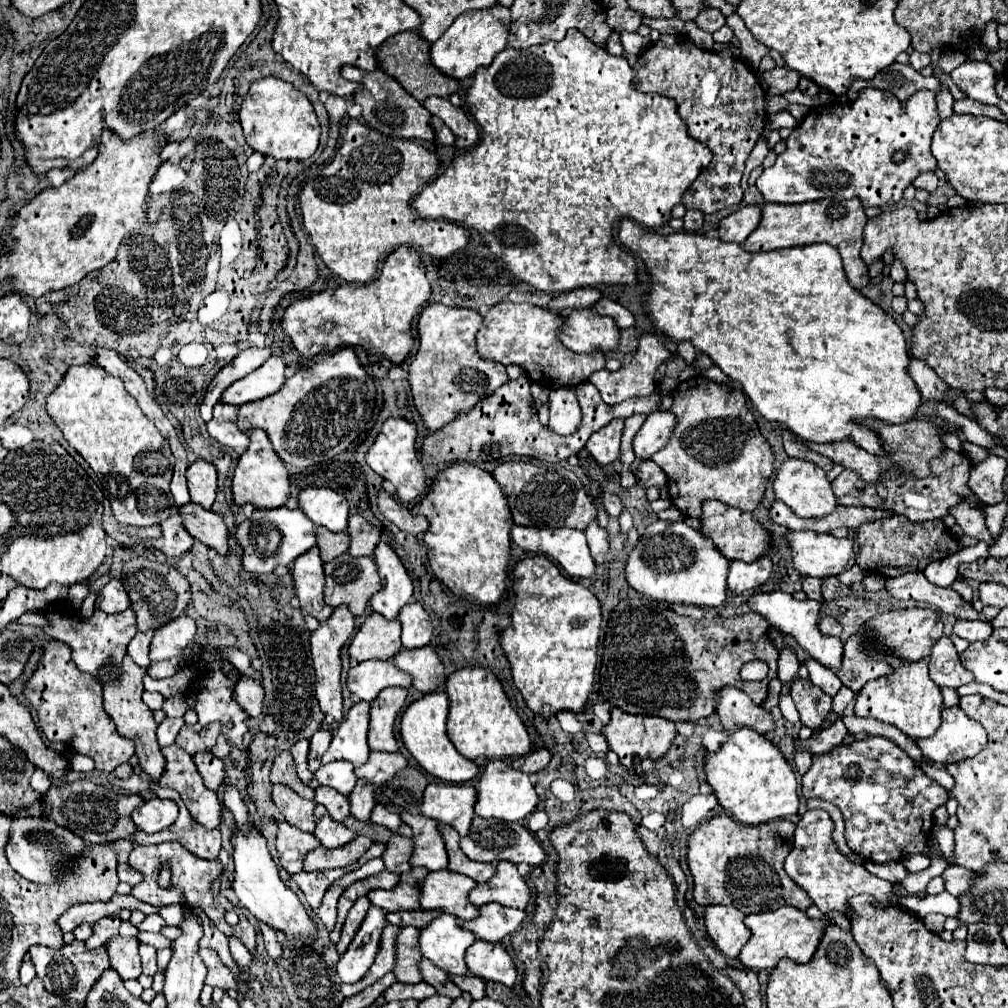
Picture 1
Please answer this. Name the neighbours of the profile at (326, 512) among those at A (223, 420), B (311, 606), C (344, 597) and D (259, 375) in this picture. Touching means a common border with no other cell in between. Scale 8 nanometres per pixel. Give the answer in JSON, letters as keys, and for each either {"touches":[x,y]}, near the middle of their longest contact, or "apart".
{"A":"apart","B":"apart","C":"apart","D":"apart"}

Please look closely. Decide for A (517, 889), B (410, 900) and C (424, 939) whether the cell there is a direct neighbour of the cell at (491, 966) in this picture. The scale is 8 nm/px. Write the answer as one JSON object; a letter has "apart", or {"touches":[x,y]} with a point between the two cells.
{"A":"apart","B":"apart","C":{"touches":[464,956]}}

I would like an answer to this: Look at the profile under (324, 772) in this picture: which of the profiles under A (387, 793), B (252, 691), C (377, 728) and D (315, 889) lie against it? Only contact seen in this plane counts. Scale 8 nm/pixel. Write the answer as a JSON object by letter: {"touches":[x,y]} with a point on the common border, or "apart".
{"A":"apart","B":"apart","C":"apart","D":"apart"}

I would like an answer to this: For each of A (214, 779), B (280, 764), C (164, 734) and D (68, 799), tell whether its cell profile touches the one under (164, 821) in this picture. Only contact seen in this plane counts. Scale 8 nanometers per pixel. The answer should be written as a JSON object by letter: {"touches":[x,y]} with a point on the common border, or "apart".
{"A":"apart","B":"apart","C":"apart","D":{"touches":[133,811]}}

